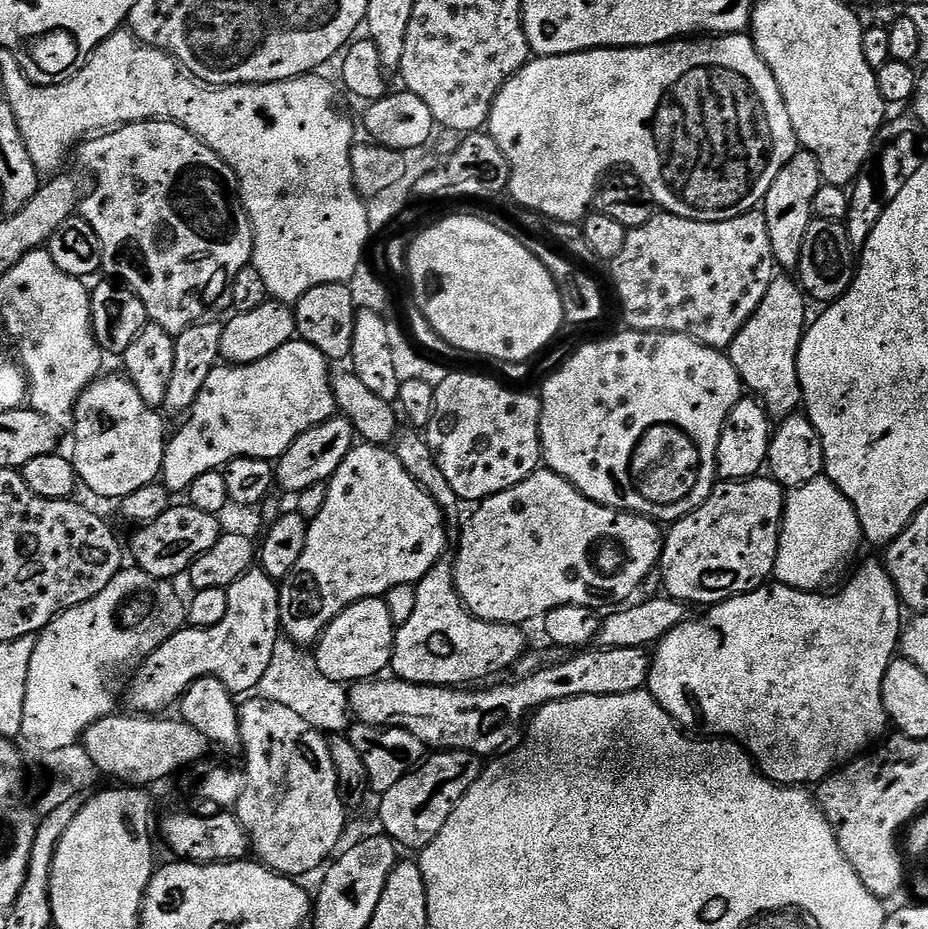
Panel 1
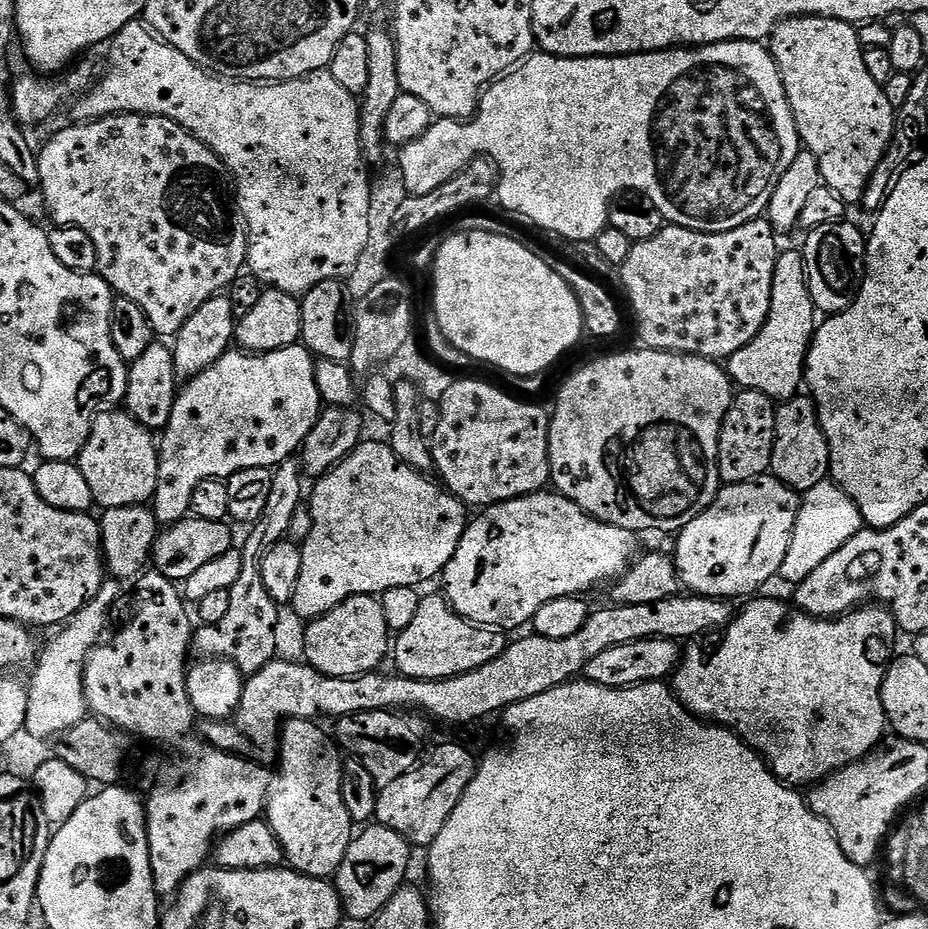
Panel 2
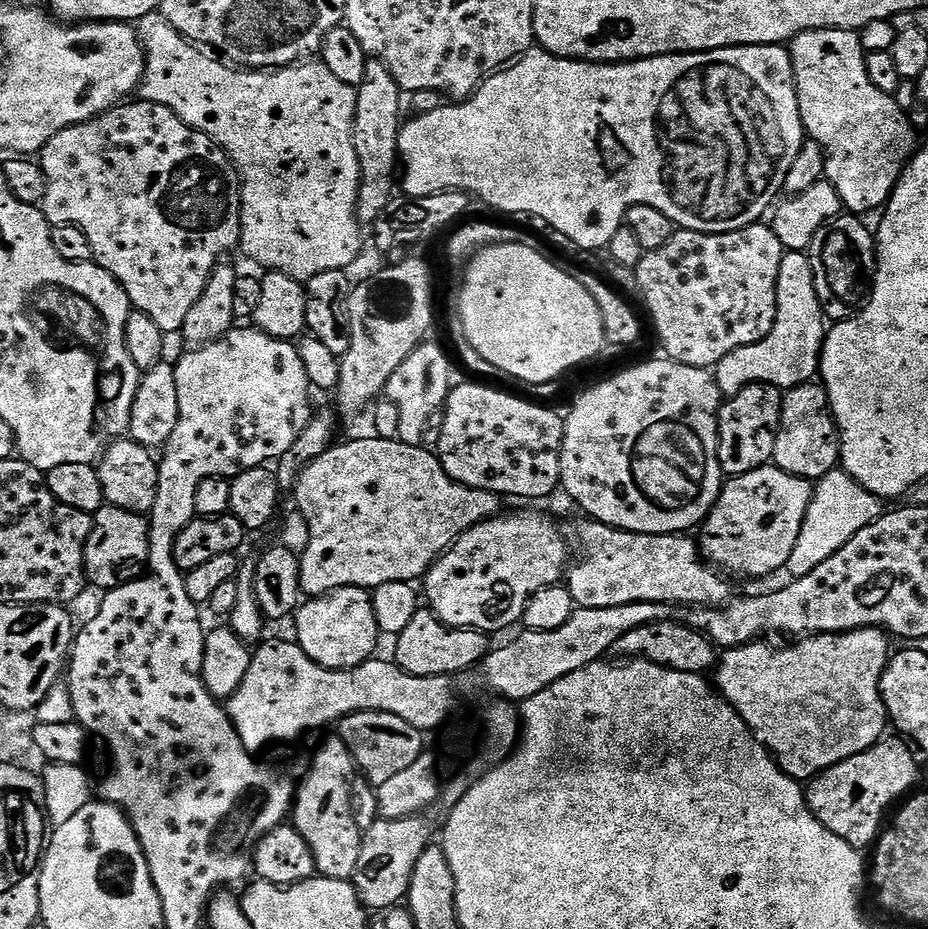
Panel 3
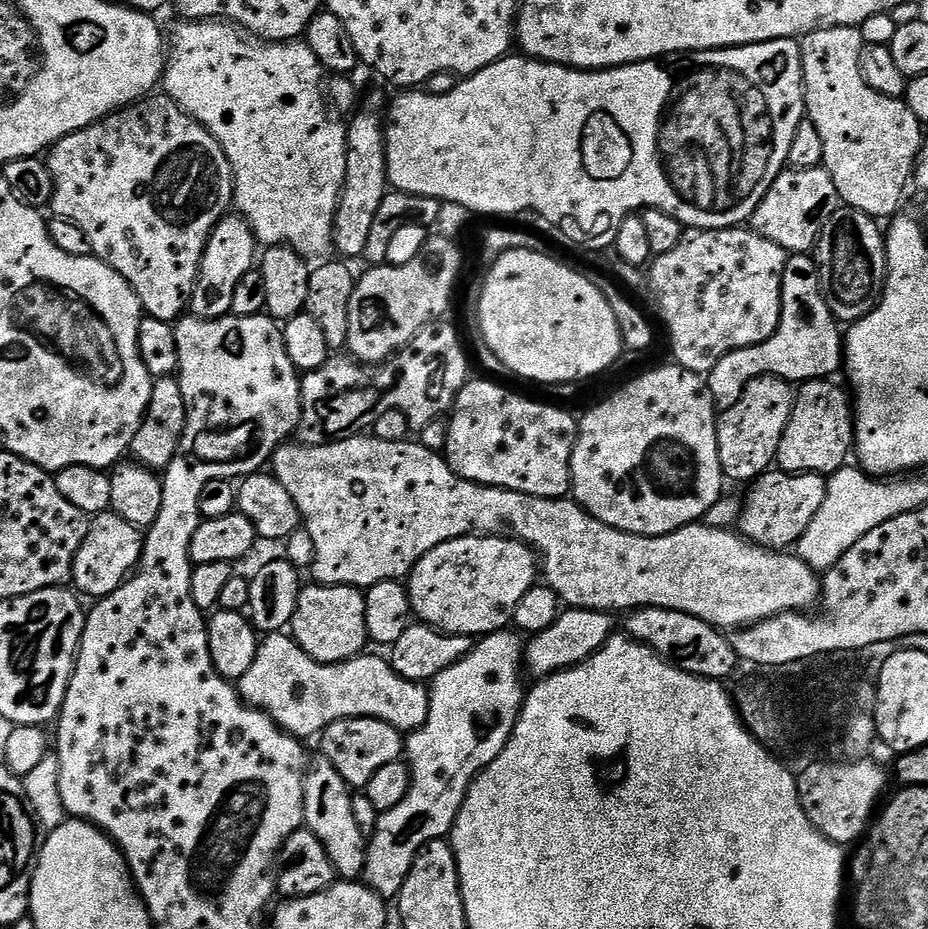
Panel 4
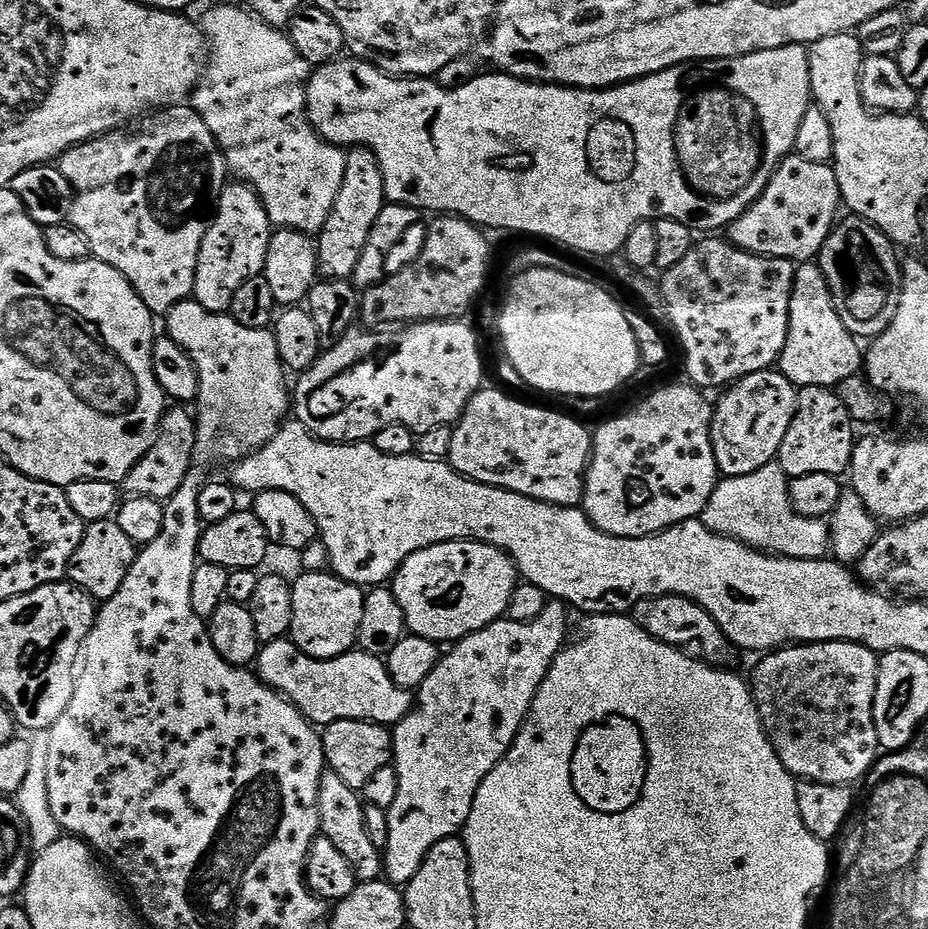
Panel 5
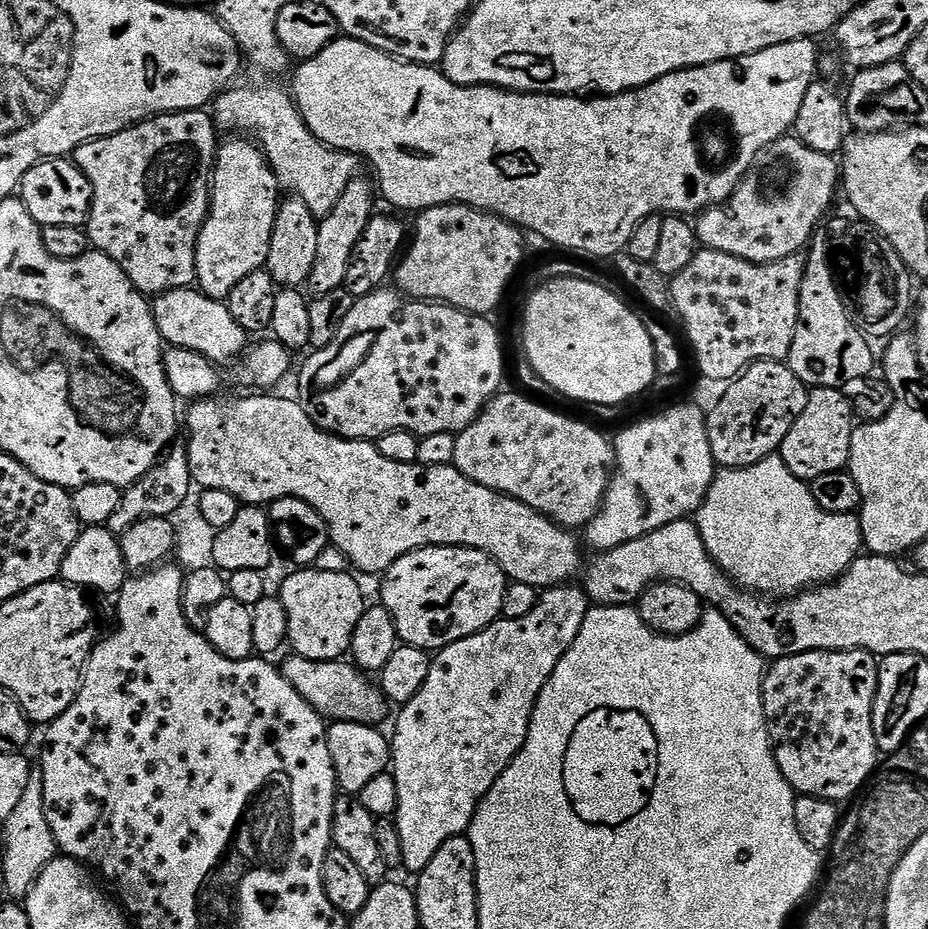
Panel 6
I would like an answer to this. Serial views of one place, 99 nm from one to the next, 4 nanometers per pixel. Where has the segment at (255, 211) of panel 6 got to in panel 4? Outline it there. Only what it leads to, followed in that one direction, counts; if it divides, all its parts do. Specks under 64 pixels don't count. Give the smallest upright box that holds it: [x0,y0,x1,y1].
[190,214,258,320]

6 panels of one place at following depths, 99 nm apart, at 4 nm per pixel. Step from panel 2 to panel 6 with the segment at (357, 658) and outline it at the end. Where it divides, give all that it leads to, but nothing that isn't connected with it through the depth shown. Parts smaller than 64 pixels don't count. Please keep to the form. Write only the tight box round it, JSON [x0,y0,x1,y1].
[278,566,366,662]

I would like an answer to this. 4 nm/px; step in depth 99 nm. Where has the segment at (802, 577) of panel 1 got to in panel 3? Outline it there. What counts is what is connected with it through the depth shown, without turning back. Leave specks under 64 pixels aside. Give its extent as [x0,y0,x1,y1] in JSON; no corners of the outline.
[787,466,881,577]

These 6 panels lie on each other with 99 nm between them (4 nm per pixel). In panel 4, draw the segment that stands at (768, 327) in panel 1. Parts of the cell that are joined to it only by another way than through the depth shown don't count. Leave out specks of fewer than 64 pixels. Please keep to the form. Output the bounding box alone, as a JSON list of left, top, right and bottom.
[707,254,844,413]

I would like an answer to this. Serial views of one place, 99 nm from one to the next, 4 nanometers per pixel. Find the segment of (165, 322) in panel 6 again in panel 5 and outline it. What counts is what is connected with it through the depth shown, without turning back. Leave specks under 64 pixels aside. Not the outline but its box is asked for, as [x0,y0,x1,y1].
[166,298,290,464]

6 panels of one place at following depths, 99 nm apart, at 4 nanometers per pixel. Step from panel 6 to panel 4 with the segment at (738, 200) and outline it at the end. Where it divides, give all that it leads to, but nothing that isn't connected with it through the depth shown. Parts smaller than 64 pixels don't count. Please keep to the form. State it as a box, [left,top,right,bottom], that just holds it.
[750,167,842,254]

